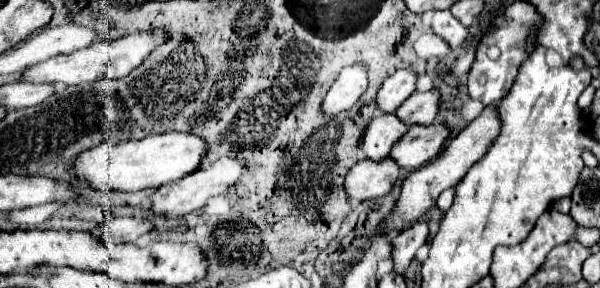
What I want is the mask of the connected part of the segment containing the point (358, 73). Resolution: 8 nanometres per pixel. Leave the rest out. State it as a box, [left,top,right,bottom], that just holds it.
[321,64,367,116]

